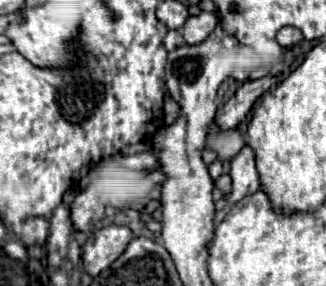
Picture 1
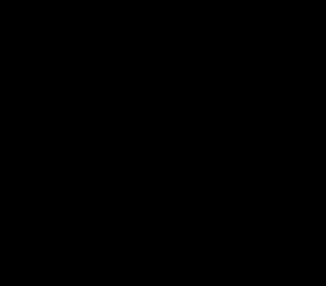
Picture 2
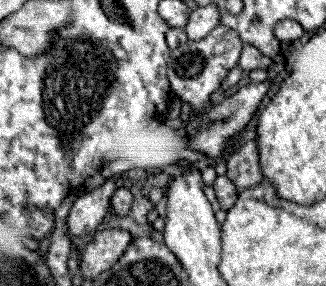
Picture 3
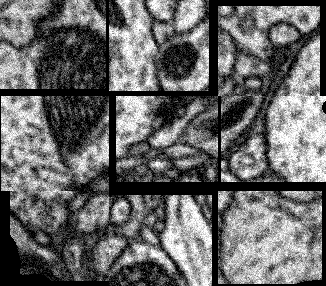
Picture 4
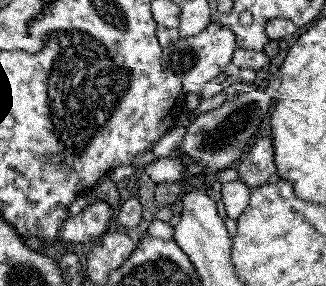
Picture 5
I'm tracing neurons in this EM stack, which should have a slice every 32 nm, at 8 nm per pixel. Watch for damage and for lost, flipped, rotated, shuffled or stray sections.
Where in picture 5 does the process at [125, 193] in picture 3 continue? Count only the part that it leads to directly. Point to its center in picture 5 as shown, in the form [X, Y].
[130, 214]

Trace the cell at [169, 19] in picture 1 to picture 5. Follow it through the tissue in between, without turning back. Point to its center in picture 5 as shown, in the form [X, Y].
[168, 14]

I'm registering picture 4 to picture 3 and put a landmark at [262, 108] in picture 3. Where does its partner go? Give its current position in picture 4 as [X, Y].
[268, 102]

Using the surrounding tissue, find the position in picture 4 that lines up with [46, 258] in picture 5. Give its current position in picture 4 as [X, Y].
[52, 252]

